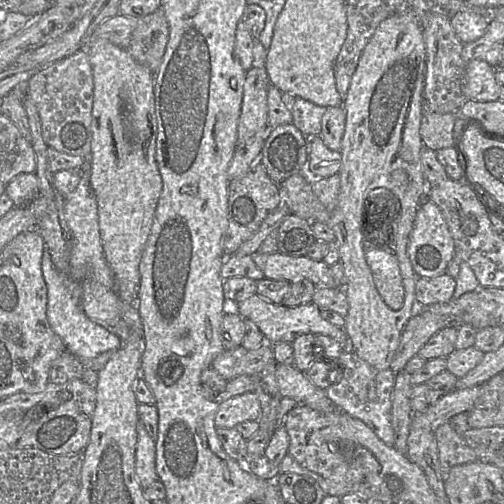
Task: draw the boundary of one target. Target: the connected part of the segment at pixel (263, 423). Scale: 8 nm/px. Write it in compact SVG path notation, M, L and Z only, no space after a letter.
M265 343L255 350L247 350L242 345L235 349L226 349L214 358L211 365L227 380L241 375L252 377L255 382L255 390L253 393L257 395L261 406L261 416L258 421L260 428L264 428L266 431L274 433L277 428L277 415L283 397L276 380L277 362L272 345Z

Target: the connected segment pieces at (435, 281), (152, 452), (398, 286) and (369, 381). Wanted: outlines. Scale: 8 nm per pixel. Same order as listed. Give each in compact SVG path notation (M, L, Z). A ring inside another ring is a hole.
M447 273L434 278L417 277L415 296L420 308L444 304L452 300L456 281Z
M140 419L136 431L135 472L141 487L145 489L159 479L156 471L156 441L150 437Z
M365 240L364 251L378 293L392 310L400 309L404 303L404 286L391 249L384 247L382 242L378 244L378 249L373 248Z
M349 348L340 354L337 362L342 370L342 378L325 390L327 397L341 411L364 422L386 444L394 446L395 435L391 423L391 408L396 375L390 368L377 370ZM370 386L375 386L377 401L371 401L368 397Z

